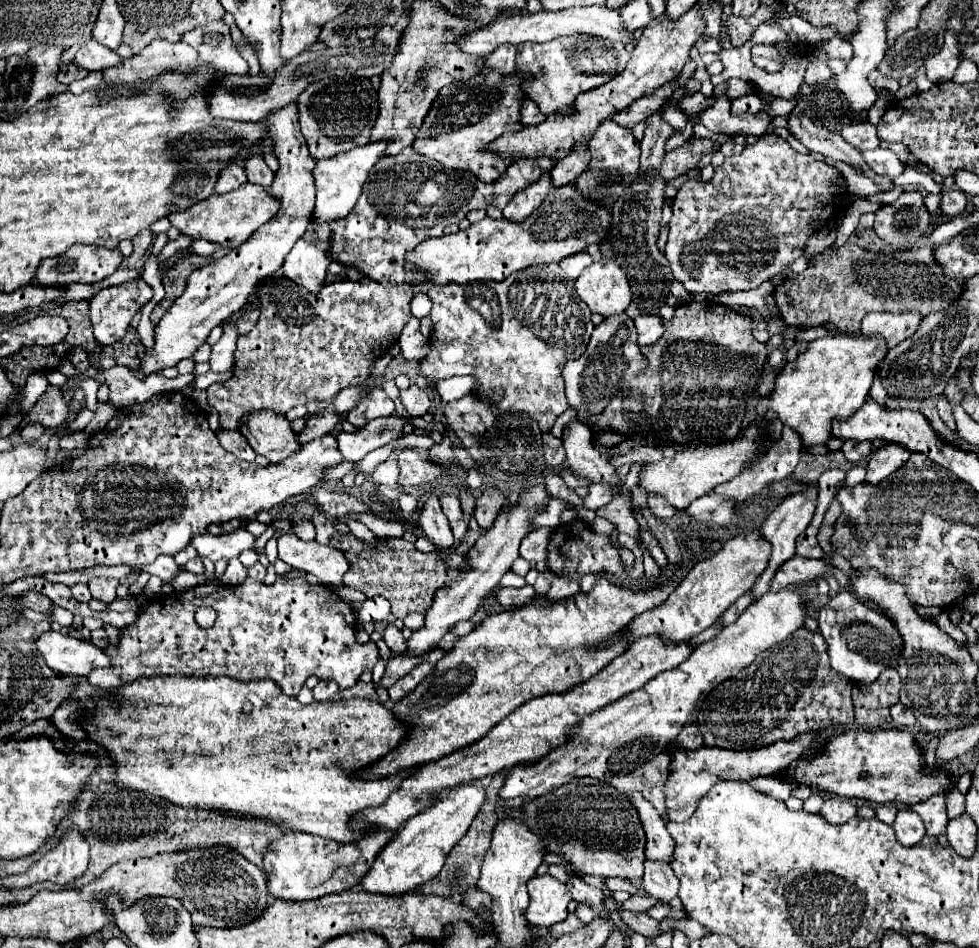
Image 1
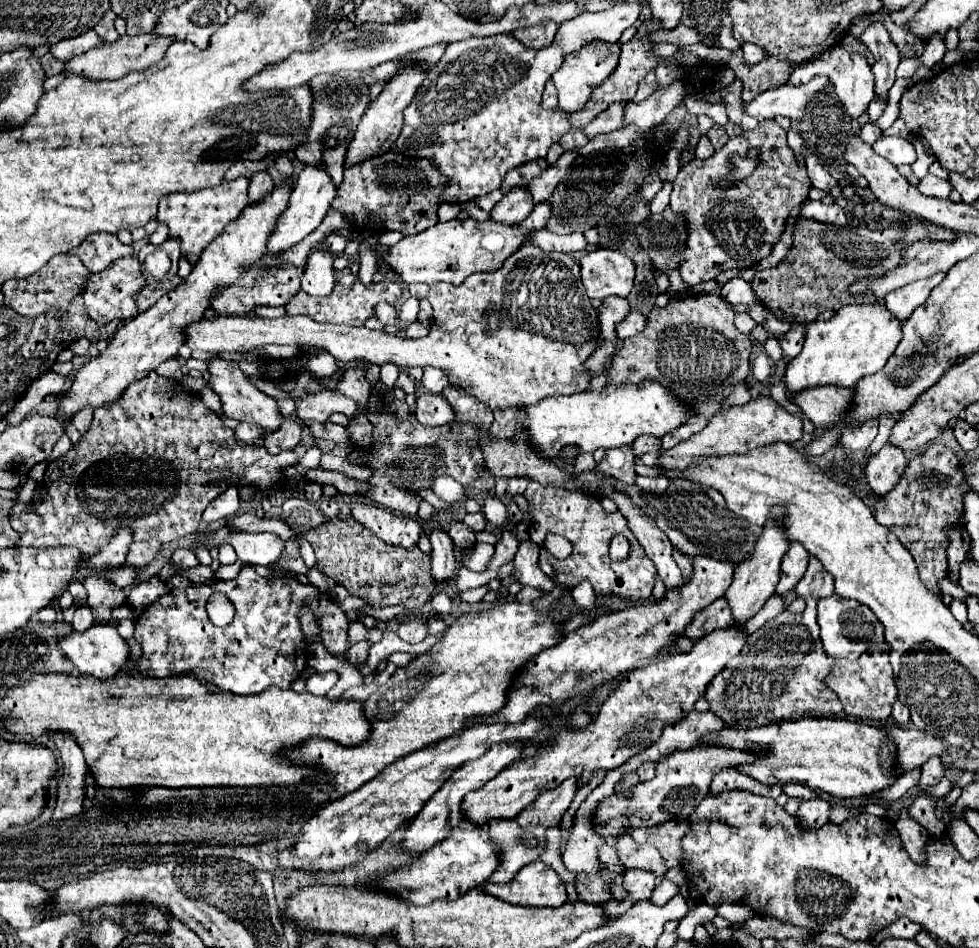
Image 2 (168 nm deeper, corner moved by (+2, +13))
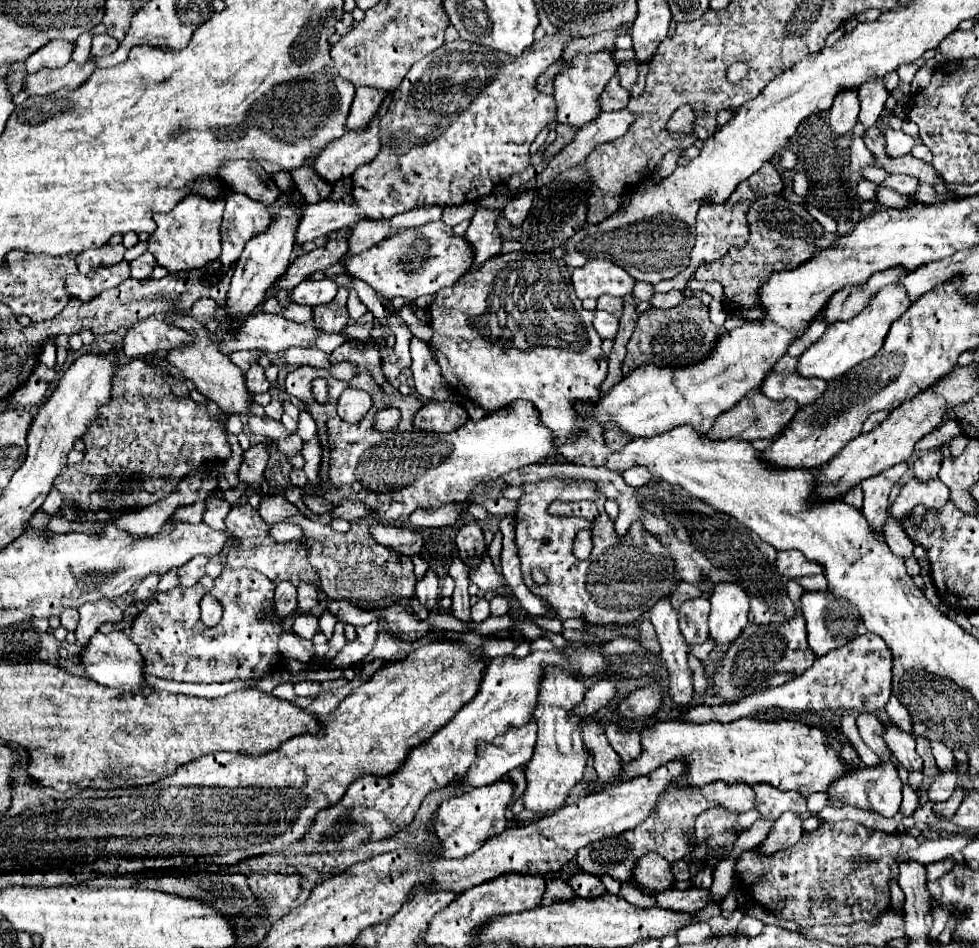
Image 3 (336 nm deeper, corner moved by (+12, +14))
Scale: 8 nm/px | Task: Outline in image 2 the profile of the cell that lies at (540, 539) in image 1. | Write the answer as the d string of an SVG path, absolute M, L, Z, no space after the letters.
M526 539L516 553L514 559L514 569L516 569L516 577L514 581L522 583L522 585L532 585L532 587L540 587L546 593L550 593L554 589L554 581L544 577L540 565L538 565L538 553L540 547L536 543L532 543L532 539Z

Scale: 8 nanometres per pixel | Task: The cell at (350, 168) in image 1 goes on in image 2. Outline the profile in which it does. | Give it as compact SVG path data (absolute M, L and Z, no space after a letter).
M324 163L304 165L304 169L298 173L298 181L294 185L288 209L280 215L280 221L276 223L276 229L274 229L272 237L268 239L268 253L280 253L280 251L288 249L290 245L302 241L306 235L310 235L320 225L320 221L328 213L334 197L338 195L338 187L322 165Z

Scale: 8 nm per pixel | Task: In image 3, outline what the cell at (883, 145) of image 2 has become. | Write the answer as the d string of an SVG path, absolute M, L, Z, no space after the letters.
M886 130L886 152L890 156L904 156L918 144L916 138L904 134L902 130Z

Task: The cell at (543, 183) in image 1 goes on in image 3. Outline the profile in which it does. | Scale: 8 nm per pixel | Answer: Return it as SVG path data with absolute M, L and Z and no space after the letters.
M478 208L476 216L470 220L470 226L466 230L466 242L472 246L474 262L472 270L482 268L482 264L496 256L496 252L502 246L500 232L496 228L496 218L502 216L502 210L484 210Z

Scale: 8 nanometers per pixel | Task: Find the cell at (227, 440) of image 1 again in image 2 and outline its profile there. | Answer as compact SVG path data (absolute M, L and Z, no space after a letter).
M240 423L238 427L234 427L234 433L236 433L236 439L240 439L242 443L248 443L252 445L256 439L260 439L260 429L256 429L254 425L248 425L248 423Z

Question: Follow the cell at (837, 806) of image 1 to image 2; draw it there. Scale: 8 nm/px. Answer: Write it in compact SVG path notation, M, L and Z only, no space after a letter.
M816 797L816 799L808 799L800 805L796 817L800 817L800 821L804 821L804 825L824 825L824 821L828 821L832 811L832 803L828 799Z

